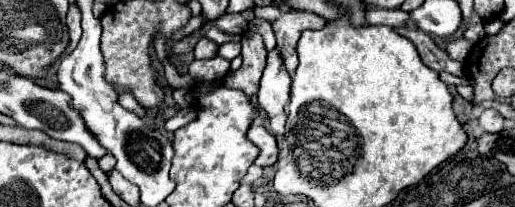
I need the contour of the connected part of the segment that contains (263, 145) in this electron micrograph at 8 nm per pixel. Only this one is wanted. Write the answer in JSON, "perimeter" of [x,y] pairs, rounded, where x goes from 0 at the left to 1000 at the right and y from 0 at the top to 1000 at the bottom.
{"perimeter":[[[491,604],[480,643],[480,662],[507,720],[503,758],[495,768],[495,797],[503,807],[518,807],[518,797],[530,797],[542,758],[542,710],[538,710],[538,671],[534,652],[526,652],[515,614],[507,604]]]}

